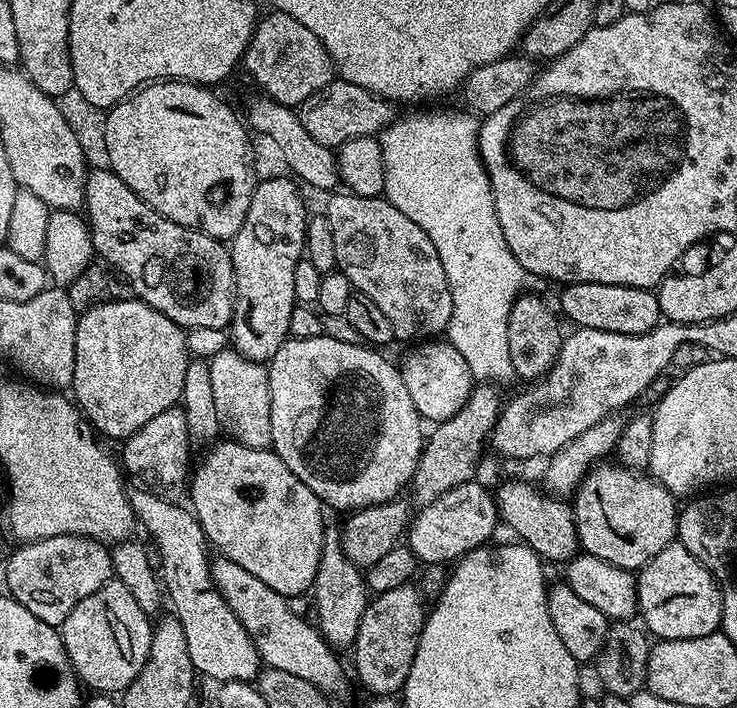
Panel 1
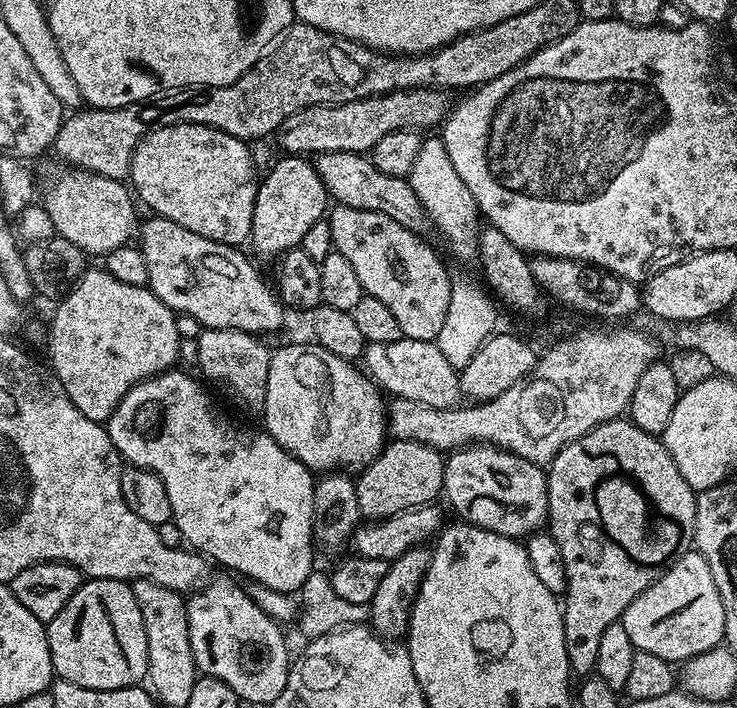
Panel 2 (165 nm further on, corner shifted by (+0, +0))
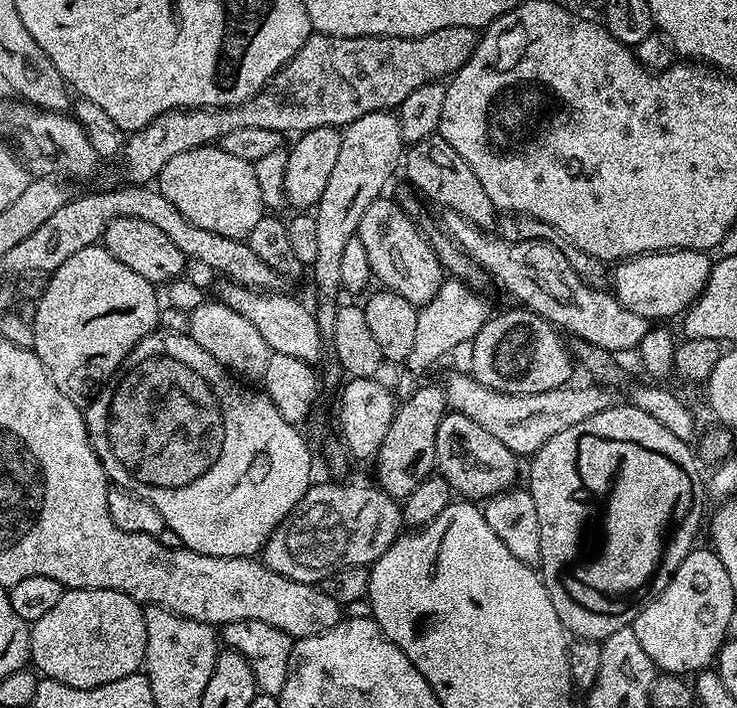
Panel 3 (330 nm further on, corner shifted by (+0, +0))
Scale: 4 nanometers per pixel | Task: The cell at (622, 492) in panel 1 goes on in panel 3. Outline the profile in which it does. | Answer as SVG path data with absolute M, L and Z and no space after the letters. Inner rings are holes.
M617 402L614 407L586 418L586 422L578 422L578 426L570 426L554 434L554 438L550 438L531 457L532 465L528 468L526 487L534 498L534 506L538 510L538 534L540 535L538 571L550 594L550 602L554 602L554 610L558 610L558 618L565 632L582 640L602 642L610 638L614 630L629 627L639 612L647 606L649 600L653 600L662 590L666 590L670 578L697 543L696 535L700 532L700 519L704 516L706 480L703 475L700 477L700 468L696 465L696 460L698 461L697 453L689 441L674 438L674 434L670 434L670 430L666 430L666 426L658 422L658 418L650 418L646 410L638 410L630 402Z

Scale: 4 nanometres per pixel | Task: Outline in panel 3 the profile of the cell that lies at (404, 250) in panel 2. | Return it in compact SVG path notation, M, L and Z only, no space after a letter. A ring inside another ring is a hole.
M381 198L366 206L366 214L362 214L362 222L356 235L360 237L366 258L370 258L370 270L383 287L394 294L402 294L406 302L423 306L438 294L443 286L446 273L440 260L434 254L428 237L392 200Z

